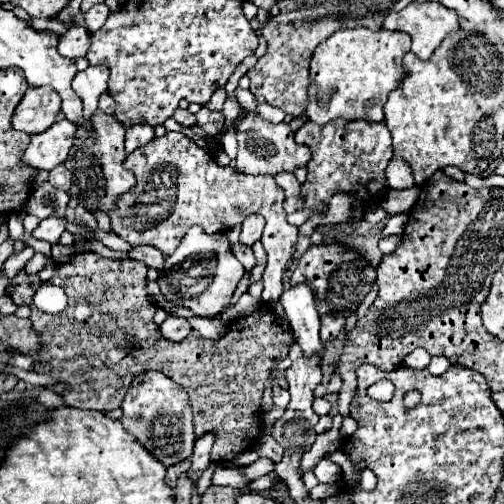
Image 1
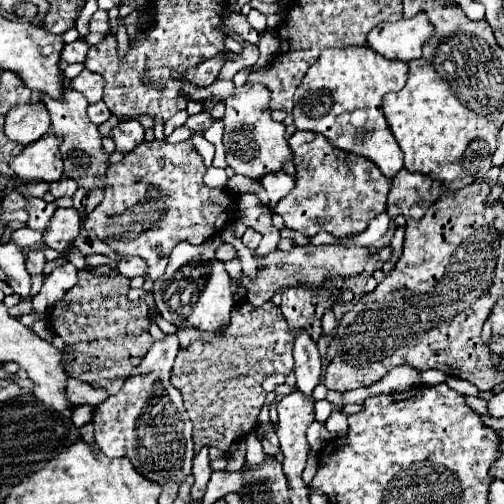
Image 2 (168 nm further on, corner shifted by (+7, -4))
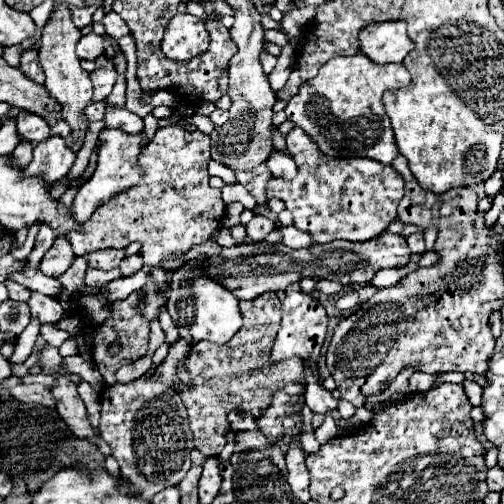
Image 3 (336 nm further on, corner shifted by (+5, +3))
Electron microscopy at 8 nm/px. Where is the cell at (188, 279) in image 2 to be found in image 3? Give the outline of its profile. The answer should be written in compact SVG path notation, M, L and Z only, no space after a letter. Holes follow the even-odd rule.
M199 254L193 260L187 260L183 266L171 272L171 282L167 290L167 308L179 330L179 336L189 344L199 340L209 340L215 344L225 344L241 328L239 300L217 280L211 280L207 274L207 256Z

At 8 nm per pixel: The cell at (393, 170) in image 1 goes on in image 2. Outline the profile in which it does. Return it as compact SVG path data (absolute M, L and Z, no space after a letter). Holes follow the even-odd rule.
M369 47L327 49L321 53L319 61L313 67L309 67L307 75L301 81L301 87L295 91L295 107L291 113L293 125L301 131L305 129L305 131L321 133L323 137L329 139L329 143L333 143L333 147L373 161L385 177L393 179L403 169L403 155L397 147L397 141L393 139L393 133L389 131L389 125L385 123L381 99L385 93L401 91L405 87L405 79L407 79L407 65L405 63L385 59L383 55L371 51Z

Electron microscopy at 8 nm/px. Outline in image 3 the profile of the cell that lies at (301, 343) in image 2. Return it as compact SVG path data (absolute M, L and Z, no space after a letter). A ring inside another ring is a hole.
M305 362L305 404L317 412L317 414L325 414L337 408L337 400L331 396L329 390L325 390L321 386L321 376Z

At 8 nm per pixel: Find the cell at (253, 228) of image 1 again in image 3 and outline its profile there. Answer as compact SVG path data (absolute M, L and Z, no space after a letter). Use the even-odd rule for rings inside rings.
M255 216L245 228L247 228L247 236L249 236L253 242L263 242L265 236L275 228L275 222L271 222L271 220L265 218L265 216Z

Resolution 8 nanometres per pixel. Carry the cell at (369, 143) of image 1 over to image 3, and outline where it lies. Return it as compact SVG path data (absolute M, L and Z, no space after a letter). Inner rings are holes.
M293 128L287 136L287 150L291 158L297 164L297 176L295 180L275 180L271 178L267 184L267 198L279 198L285 202L285 208L293 214L293 226L309 232L315 242L331 242L337 238L351 240L351 242L363 242L379 236L389 222L397 216L397 204L403 198L403 178L393 166L379 164L371 158L327 158L319 148L317 142L311 140L309 134L305 134L301 128Z

